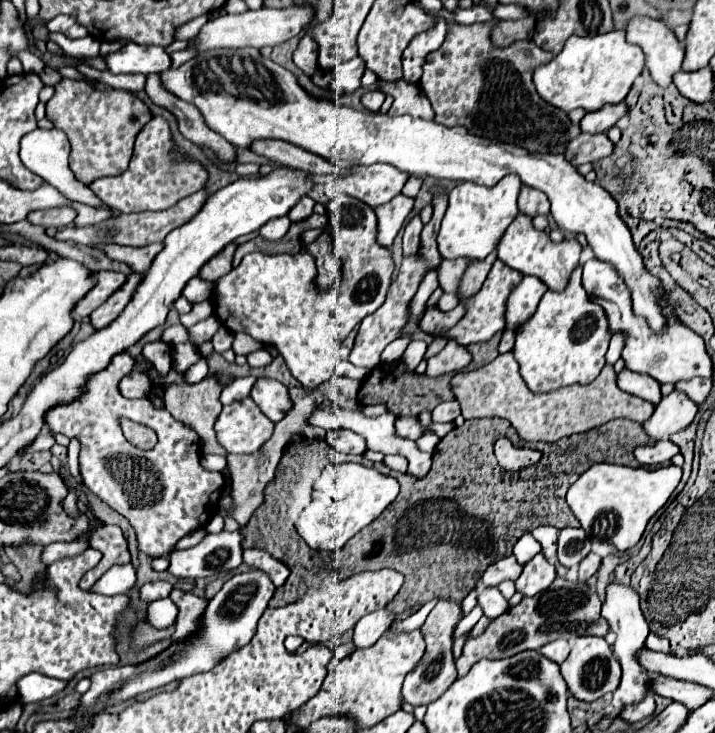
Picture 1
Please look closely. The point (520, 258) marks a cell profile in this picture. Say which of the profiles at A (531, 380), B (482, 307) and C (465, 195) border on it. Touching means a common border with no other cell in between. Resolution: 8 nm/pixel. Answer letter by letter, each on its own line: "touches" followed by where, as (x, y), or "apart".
A: touches (565, 284)
B: touches (510, 267)
C: touches (506, 229)

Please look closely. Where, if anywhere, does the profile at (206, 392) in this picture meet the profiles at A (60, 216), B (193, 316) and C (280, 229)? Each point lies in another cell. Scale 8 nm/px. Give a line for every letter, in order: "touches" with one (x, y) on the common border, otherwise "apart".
A: apart
B: apart
C: apart

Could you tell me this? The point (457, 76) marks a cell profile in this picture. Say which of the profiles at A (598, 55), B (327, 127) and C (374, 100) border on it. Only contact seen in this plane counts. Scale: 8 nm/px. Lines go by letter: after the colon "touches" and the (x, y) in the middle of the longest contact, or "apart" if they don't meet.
A: touches (540, 95)
B: touches (495, 139)
C: apart

